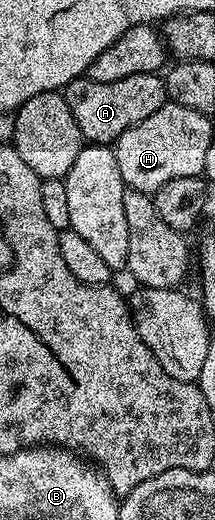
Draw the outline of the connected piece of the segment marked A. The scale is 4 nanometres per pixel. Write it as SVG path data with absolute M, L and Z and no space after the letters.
M139 73L114 83L98 83L85 75L65 85L62 92L66 107L70 107L74 114L74 123L78 123L78 131L82 131L85 142L98 145L112 145L122 131L134 127L134 123L142 123L142 119L154 115L154 111L168 101L168 92L160 73Z

